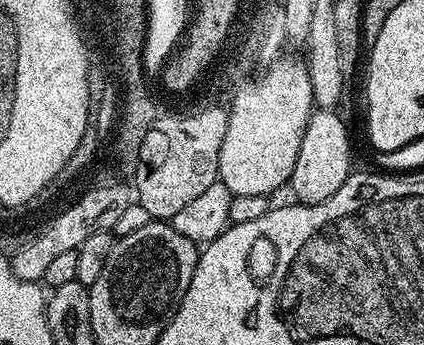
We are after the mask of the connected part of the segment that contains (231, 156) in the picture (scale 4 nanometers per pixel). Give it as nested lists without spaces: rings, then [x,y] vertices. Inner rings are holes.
[[[279,60],[267,67],[263,71],[265,74],[261,76],[257,82],[252,82],[236,99],[233,100],[232,106],[228,110],[228,127],[226,128],[226,140],[222,140],[222,152],[218,156],[218,168],[220,169],[218,178],[226,184],[226,188],[232,194],[238,196],[272,196],[275,190],[280,190],[289,185],[292,173],[294,172],[294,164],[298,160],[298,148],[302,148],[302,136],[306,132],[308,122],[314,113],[314,105],[311,94],[310,76],[308,75],[308,67],[303,61],[285,62]]]

